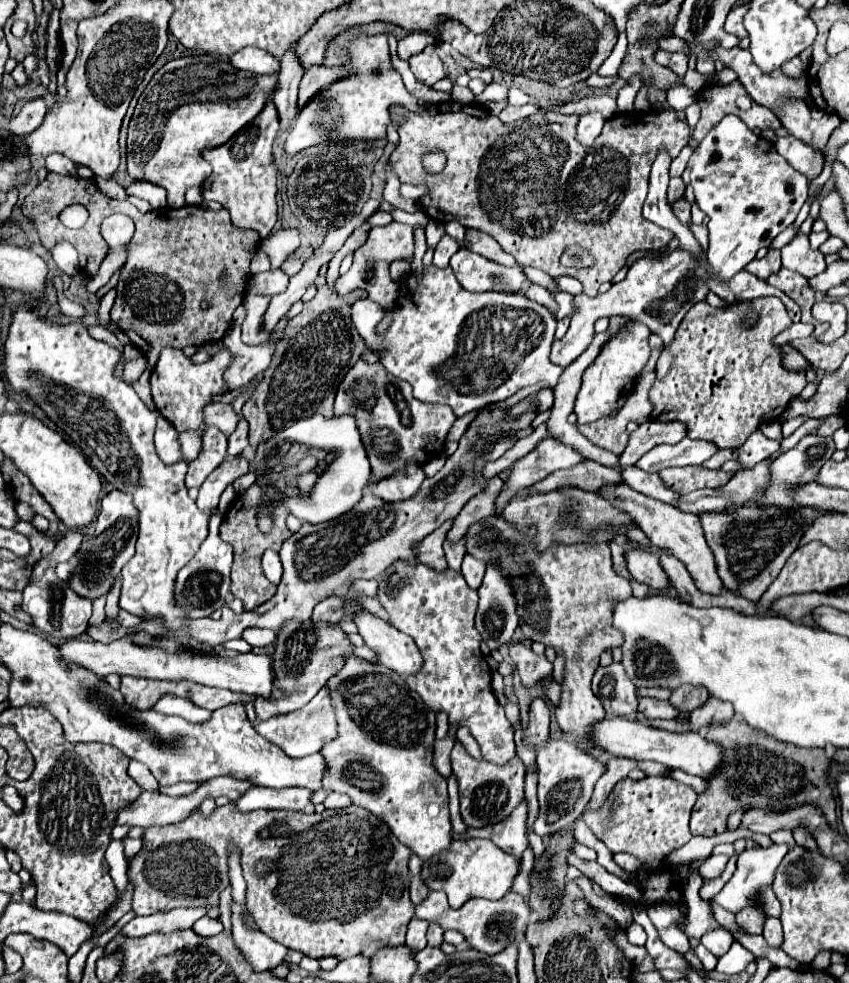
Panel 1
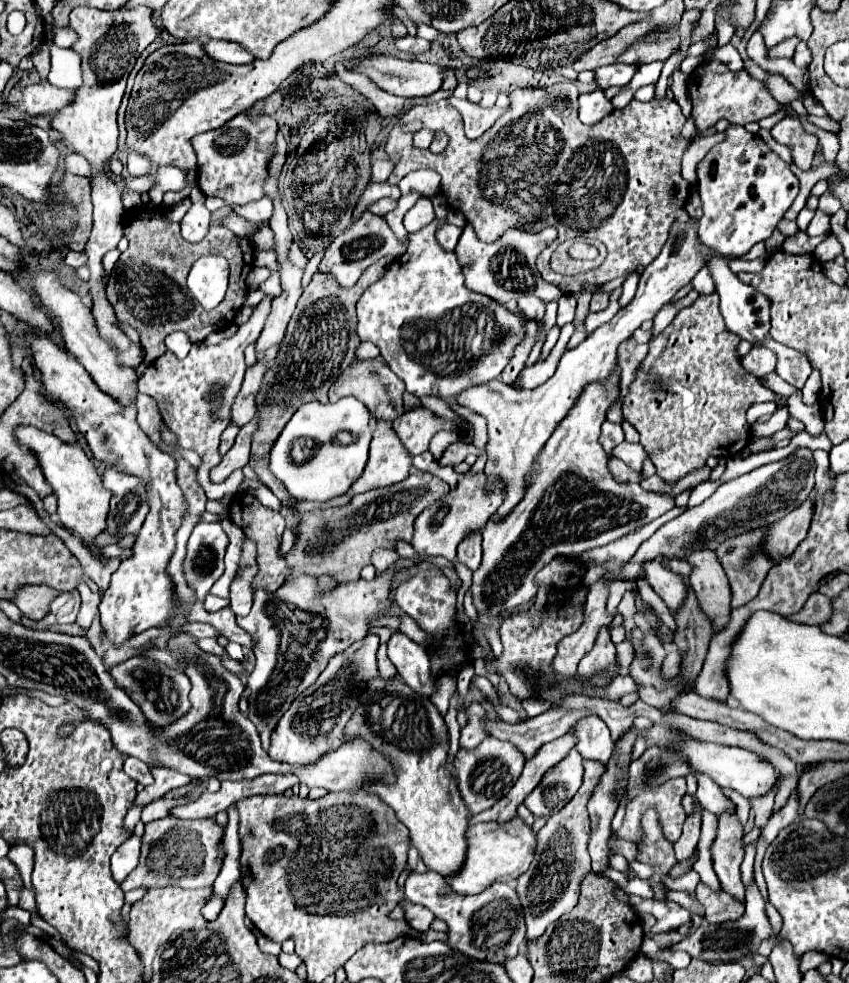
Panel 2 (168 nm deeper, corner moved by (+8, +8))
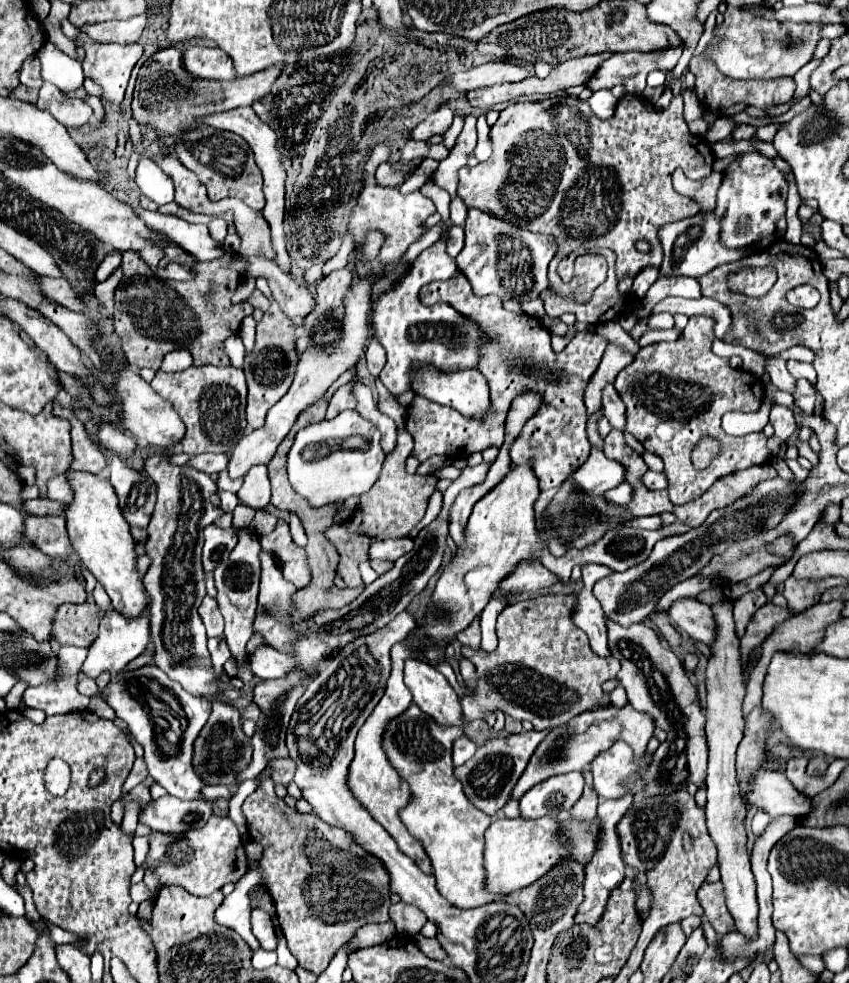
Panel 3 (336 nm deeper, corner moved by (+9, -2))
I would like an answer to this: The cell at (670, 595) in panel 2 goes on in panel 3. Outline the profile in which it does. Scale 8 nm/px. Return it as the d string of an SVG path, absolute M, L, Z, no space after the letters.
M679 599L671 605L669 617L677 625L677 629L687 633L691 639L713 645L715 619L709 605L699 603L697 599Z

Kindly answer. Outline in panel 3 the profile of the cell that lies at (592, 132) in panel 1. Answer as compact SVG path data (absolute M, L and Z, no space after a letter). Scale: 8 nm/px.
M599 89L595 91L591 97L589 97L589 105L593 109L593 113L599 117L599 119L607 119L615 113L615 107L617 107L617 99L611 95L609 89Z

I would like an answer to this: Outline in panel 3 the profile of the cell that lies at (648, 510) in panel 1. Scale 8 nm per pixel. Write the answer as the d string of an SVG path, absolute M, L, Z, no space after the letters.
M721 601L711 607L717 621L717 639L711 645L711 659L707 665L705 681L707 681L707 743L709 743L709 769L707 769L707 827L717 843L719 865L721 865L721 881L727 895L727 907L731 917L735 919L735 929L745 937L755 937L757 933L757 897L755 897L755 879L749 865L749 855L745 851L745 807L739 799L739 783L735 779L735 751L739 741L743 739L743 715L741 703L745 697L743 685L743 663L739 661L739 639L735 635L733 625L733 605L729 601Z

